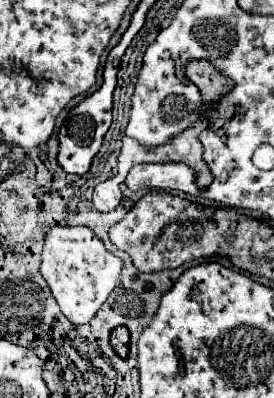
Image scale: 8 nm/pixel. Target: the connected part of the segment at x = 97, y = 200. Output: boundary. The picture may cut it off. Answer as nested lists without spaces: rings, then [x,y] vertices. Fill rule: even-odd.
[[[115,176],[97,184],[95,192],[93,192],[93,204],[97,210],[101,212],[111,212],[117,208],[117,204],[121,202],[121,188],[119,182],[115,182]]]

